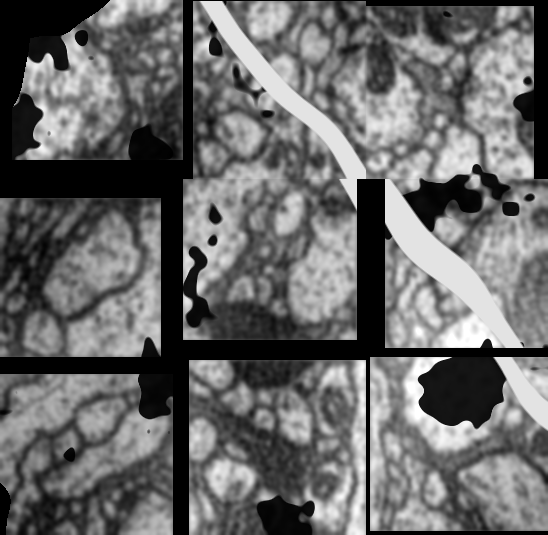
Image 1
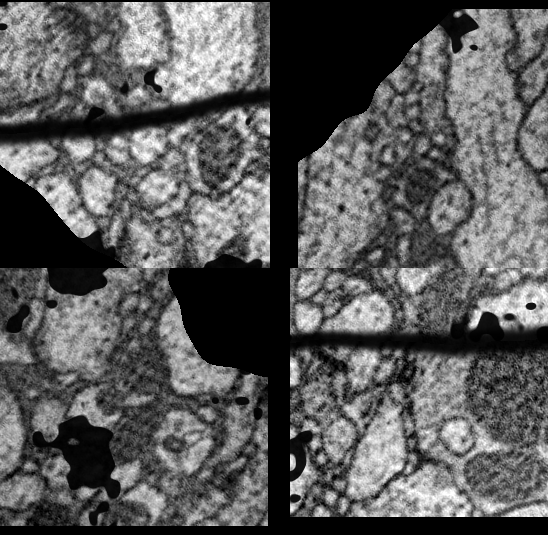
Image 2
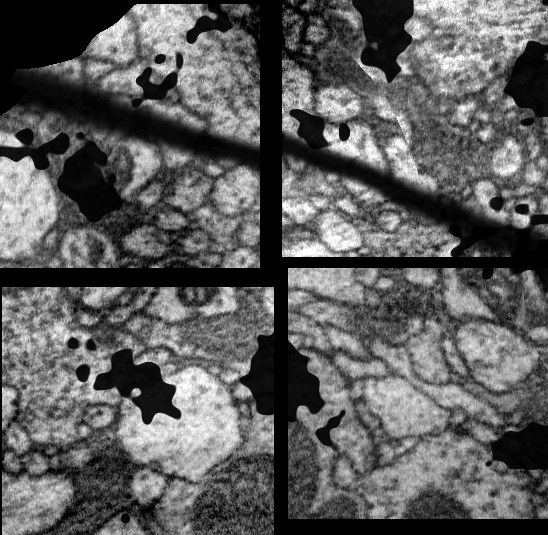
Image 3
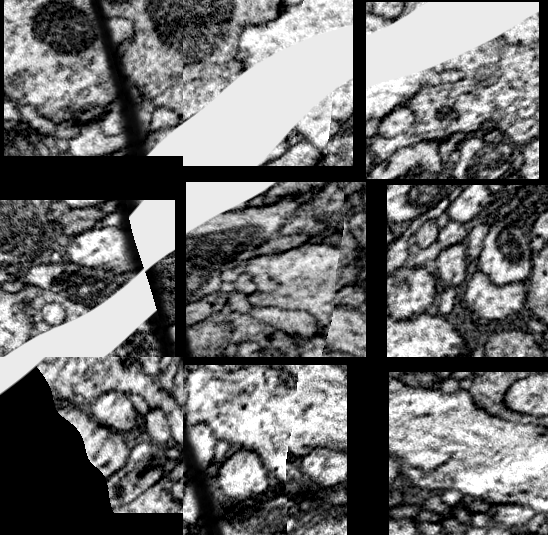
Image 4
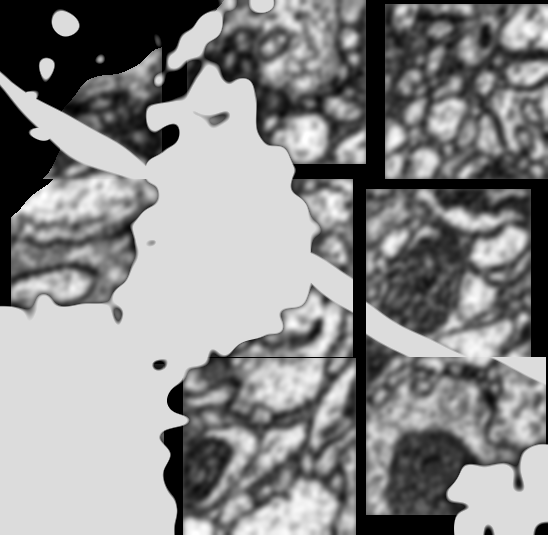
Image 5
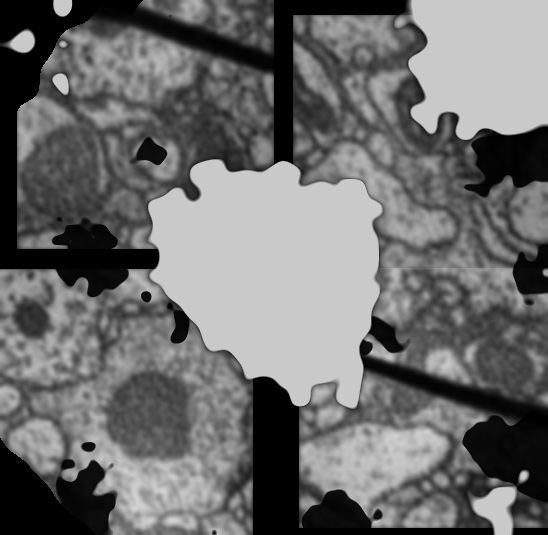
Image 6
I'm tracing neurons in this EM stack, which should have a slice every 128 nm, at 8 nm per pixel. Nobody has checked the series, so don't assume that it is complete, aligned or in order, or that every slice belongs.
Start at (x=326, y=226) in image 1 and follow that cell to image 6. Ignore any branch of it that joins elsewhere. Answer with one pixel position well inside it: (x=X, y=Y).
(x=341, y=26)

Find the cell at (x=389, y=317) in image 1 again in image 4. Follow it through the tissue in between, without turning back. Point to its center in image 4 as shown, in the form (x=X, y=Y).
(x=277, y=245)

